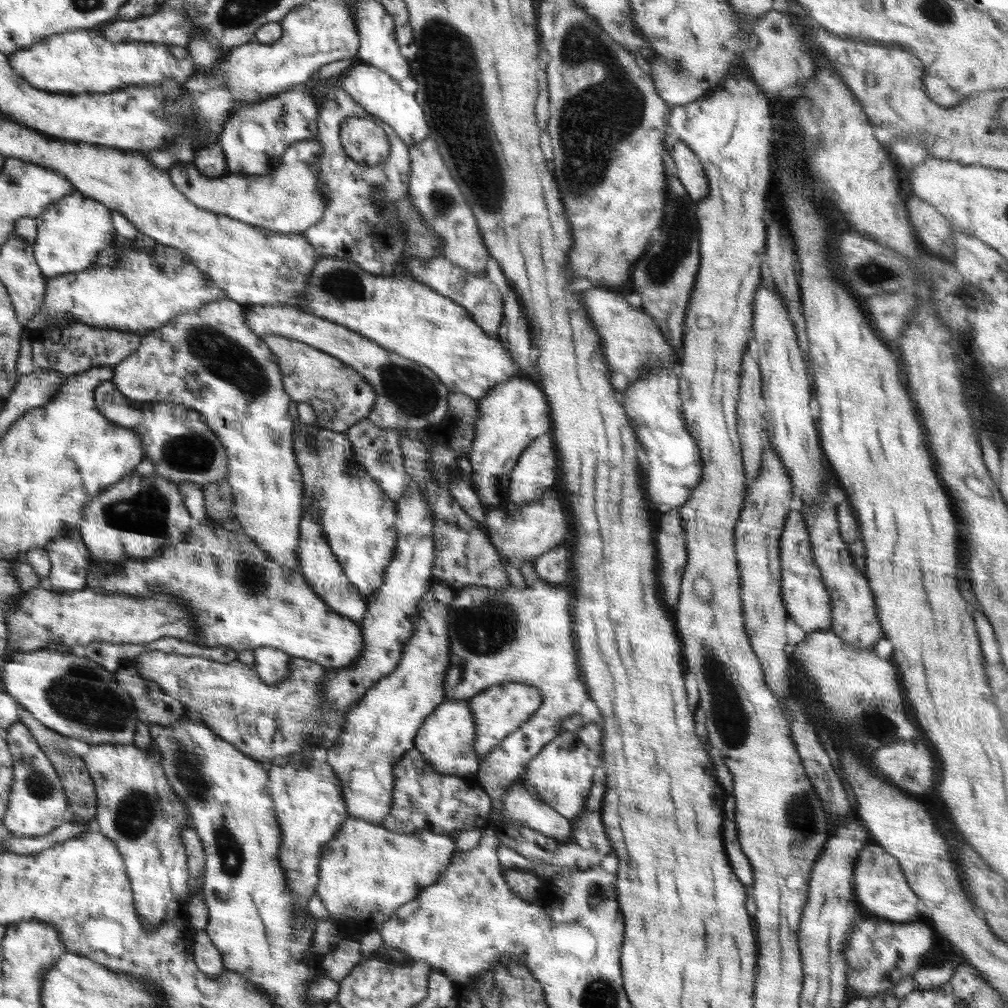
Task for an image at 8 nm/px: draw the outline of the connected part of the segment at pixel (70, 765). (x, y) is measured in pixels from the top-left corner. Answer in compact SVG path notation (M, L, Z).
M23 710L18 723L7 727L7 741L10 746L12 758L14 758L14 784L9 796L8 810L3 818L4 826L12 835L22 837L47 837L63 822L73 820L73 823L87 825L94 821L98 814L98 795L95 790L94 779L87 770L87 765L78 757L63 734L50 730L39 721L31 711Z

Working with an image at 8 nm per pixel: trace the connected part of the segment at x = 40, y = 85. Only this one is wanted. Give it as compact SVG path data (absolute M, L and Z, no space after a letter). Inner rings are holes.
M76 29L58 33L39 42L38 45L32 45L28 49L7 56L15 73L30 86L59 95L110 93L114 89L124 89L127 86L162 84L165 80L185 83L195 72L194 61L186 47L143 42L115 43L94 29Z

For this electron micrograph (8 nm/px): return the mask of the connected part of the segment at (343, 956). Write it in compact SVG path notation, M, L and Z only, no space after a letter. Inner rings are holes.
M345 937L330 953L324 955L324 975L339 984L352 972L354 966L357 966L361 960L360 954L362 954L362 948L359 941L352 941Z

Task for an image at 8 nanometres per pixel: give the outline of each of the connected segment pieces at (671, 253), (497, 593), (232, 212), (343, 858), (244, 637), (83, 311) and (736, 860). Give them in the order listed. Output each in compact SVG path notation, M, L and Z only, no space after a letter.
M668 150L664 154L664 170L666 188L663 219L651 245L645 249L644 256L640 256L635 262L631 270L631 280L642 310L656 321L663 337L673 346L674 354L682 360L685 314L700 266L700 235L697 216L692 210L692 205L696 202L689 197L688 191L682 186L676 165Z
M540 570L539 574L540 577L536 578L532 588L526 586L524 590L518 590L512 584L501 590L486 586L466 586L456 594L448 611L447 627L451 643L451 661L443 682L446 701L469 700L488 687L508 682L523 682L535 686L542 697L540 708L522 726L509 734L501 744L480 759L474 779L491 798L492 827L499 826L503 822L501 802L503 802L505 790L519 780L527 764L542 750L542 747L559 735L563 720L580 714L582 704L590 699L587 686L583 681L583 671L577 662L577 646L574 643L576 640L572 631L571 581L563 583L563 586L554 586L543 581Z
M316 134L316 137L292 143L284 151L284 155L280 157L276 170L268 174L240 175L226 173L220 177L210 178L207 175L203 175L193 163L188 162L186 164L177 162L168 171L173 185L198 208L229 216L237 221L242 221L261 229L271 230L273 233L303 234L311 226L320 222L327 205L317 179L317 166L322 157L322 148L320 147L321 142L318 134Z
M350 816L324 850L315 894L333 920L343 923L351 917L371 918L374 924L380 925L396 909L416 898L423 888L436 882L450 866L455 852L456 844L448 833L418 830L413 834L398 834Z
M197 522L191 528L186 542L179 542L151 559L136 558L128 561L123 569L109 575L97 575L92 564L87 566L86 588L96 594L131 594L151 596L165 592L172 598L191 604L198 634L194 644L198 646L231 646L237 653L270 646L293 657L305 658L321 664L325 669L347 669L358 659L363 649L363 631L360 622L332 610L312 590L300 571L284 568L267 557L267 554L242 530L209 527Z
M130 239L123 241L123 258L117 267L91 267L82 273L66 273L47 277L46 300L34 320L27 325L31 331L45 326L51 318L74 314L80 323L130 331L140 335L166 326L175 316L227 297L225 292L194 266L186 254L158 243L152 255L141 244L131 249Z
M729 794L725 805L723 806L723 844L724 850L730 862L732 872L742 884L751 886L754 878L754 870L740 847L736 833L735 821L735 800L732 794Z

